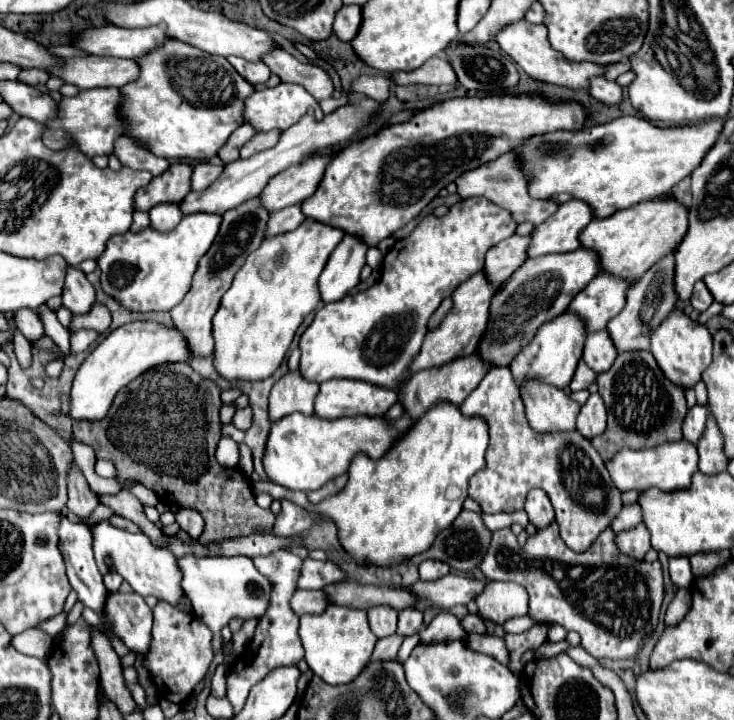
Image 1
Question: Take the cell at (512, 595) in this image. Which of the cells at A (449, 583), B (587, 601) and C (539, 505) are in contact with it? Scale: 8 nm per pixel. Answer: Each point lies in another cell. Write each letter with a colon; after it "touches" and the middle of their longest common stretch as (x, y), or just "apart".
A: touches (482, 590)
B: touches (520, 585)
C: apart

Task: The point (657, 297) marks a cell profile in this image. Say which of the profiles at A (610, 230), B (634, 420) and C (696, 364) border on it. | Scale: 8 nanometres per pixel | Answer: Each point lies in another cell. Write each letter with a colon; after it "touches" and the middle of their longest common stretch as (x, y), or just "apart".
A: touches (655, 263)
B: touches (633, 350)
C: touches (658, 326)

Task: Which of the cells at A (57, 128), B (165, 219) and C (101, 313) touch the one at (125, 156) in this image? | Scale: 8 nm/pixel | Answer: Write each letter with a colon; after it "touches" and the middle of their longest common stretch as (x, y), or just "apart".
A: touches (114, 142)
B: apart
C: apart

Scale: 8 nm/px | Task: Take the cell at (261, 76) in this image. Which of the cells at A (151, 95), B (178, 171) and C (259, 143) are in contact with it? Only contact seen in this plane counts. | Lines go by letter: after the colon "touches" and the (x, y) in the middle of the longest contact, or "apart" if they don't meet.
A: touches (238, 73)
B: apart
C: apart

